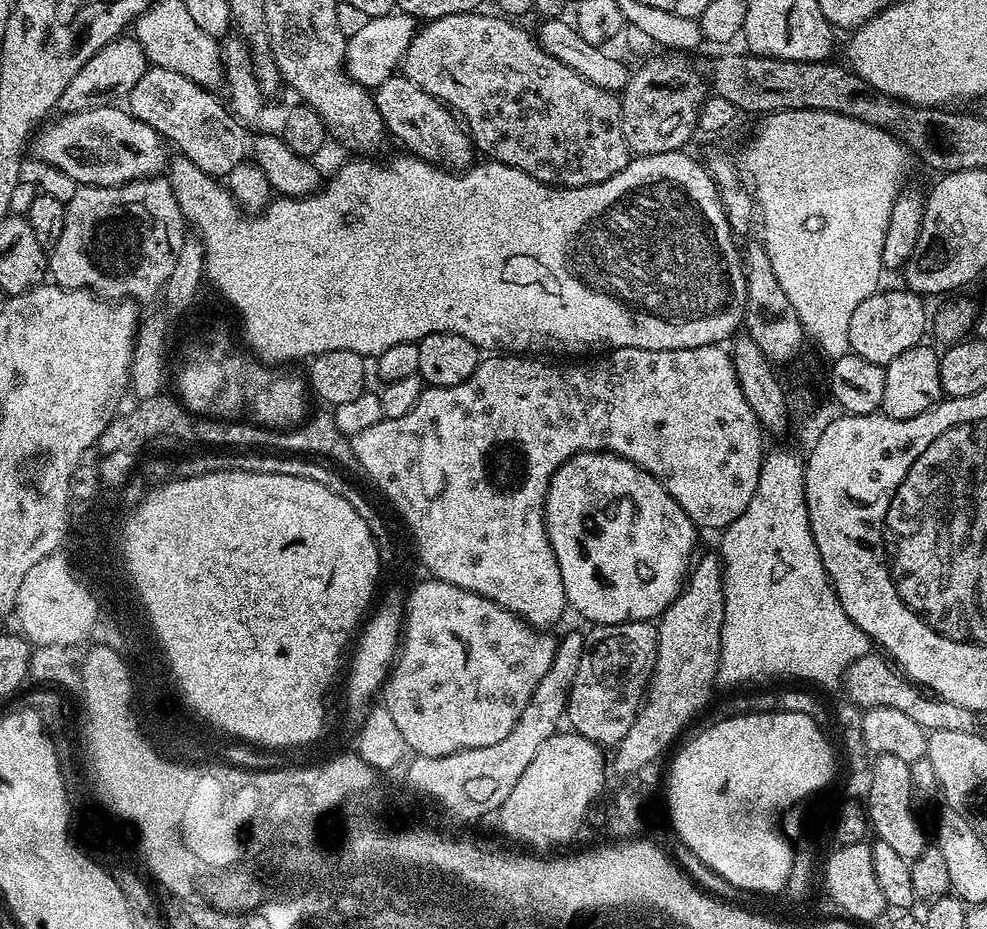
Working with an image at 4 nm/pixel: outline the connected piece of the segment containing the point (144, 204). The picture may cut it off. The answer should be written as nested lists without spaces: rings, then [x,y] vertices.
[[[163,175],[149,176],[146,180],[132,180],[129,184],[115,184],[109,188],[94,188],[91,186],[77,187],[76,193],[64,206],[64,225],[62,235],[58,242],[48,252],[48,276],[51,283],[57,284],[60,288],[86,288],[95,292],[102,300],[109,302],[141,302],[140,300],[155,301],[164,291],[164,284],[167,283],[174,271],[178,254],[186,239],[186,221],[182,210],[178,206],[178,198],[174,198],[172,187]]]

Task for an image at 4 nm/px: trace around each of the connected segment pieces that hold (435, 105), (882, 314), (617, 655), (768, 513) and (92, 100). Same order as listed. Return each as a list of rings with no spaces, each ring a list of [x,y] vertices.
[[[394,74],[386,78],[386,82],[374,89],[374,99],[378,114],[382,114],[387,135],[391,139],[393,136],[394,139],[401,140],[411,155],[449,170],[463,170],[473,163],[472,138],[452,109],[441,100],[426,94],[426,90],[414,86],[414,82],[410,82],[403,74]]]
[[[907,290],[884,291],[873,292],[870,298],[861,302],[858,310],[854,310],[854,314],[850,314],[848,346],[856,355],[886,366],[898,358],[898,354],[910,350],[925,339],[924,327],[929,327],[930,316],[924,313],[925,301],[917,293]]]
[[[639,620],[625,624],[598,624],[587,629],[582,666],[568,700],[571,731],[601,746],[615,746],[626,738],[643,704],[656,666],[657,625]]]
[[[776,448],[764,457],[764,465],[758,478],[758,488],[754,490],[754,498],[750,498],[750,506],[742,510],[740,517],[723,529],[718,555],[724,566],[724,617],[722,618],[722,638],[720,639],[720,671],[719,679],[728,684],[744,684],[747,680],[756,680],[759,676],[801,676],[804,680],[813,680],[816,684],[832,684],[841,679],[848,667],[858,658],[869,655],[870,641],[868,635],[842,610],[832,589],[830,578],[818,554],[818,546],[812,537],[808,521],[808,503],[804,497],[804,460],[784,448]]]
[[[119,36],[102,48],[96,55],[92,55],[70,80],[66,90],[57,104],[57,111],[62,114],[74,113],[82,109],[105,107],[113,103],[114,98],[127,97],[142,74],[147,72],[148,63],[141,44],[135,37]]]

